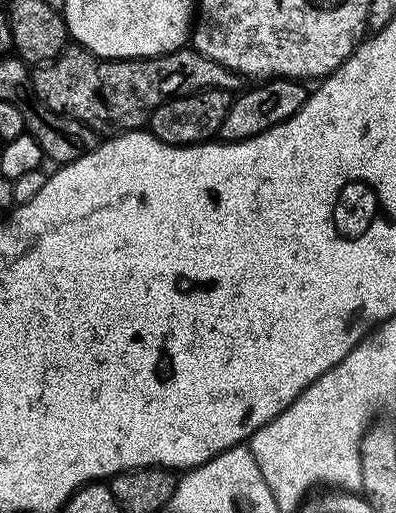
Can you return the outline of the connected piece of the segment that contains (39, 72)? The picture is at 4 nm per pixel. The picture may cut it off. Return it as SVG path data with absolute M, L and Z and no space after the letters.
M68 45L51 62L37 66L30 75L30 90L56 115L78 121L90 130L104 137L119 135L126 131L139 131L147 128L152 111L158 109L166 100L179 95L189 95L206 89L222 89L229 93L241 90L242 77L236 71L227 71L218 61L200 54L191 46L185 45L179 51L168 55L151 55L149 59L101 59L93 51L79 45Z

